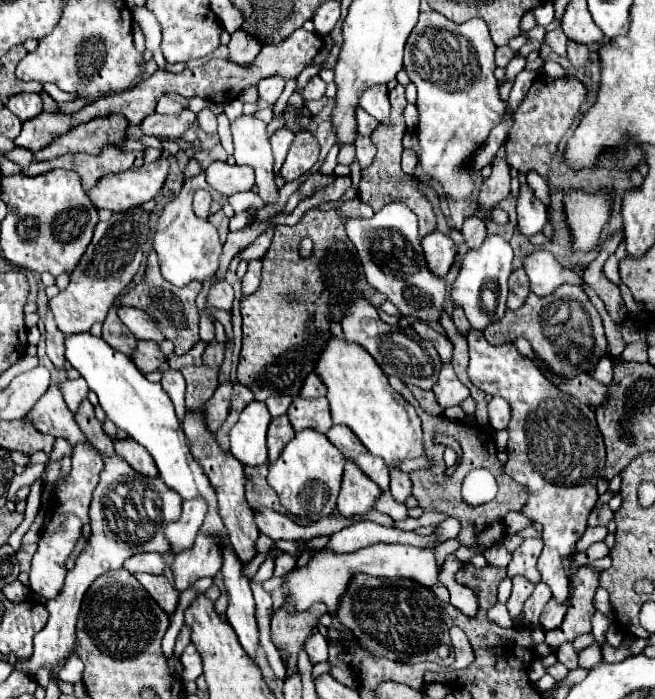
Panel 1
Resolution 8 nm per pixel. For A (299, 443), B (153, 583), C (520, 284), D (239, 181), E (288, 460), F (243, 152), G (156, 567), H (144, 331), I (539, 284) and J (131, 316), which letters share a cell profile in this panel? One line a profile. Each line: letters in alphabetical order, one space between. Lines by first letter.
A E
B
C
D
F
G
H J
I

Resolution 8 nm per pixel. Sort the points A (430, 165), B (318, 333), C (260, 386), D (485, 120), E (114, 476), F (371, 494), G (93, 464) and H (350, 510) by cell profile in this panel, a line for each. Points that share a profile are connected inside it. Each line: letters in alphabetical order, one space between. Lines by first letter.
A D
B C
E
F H
G

